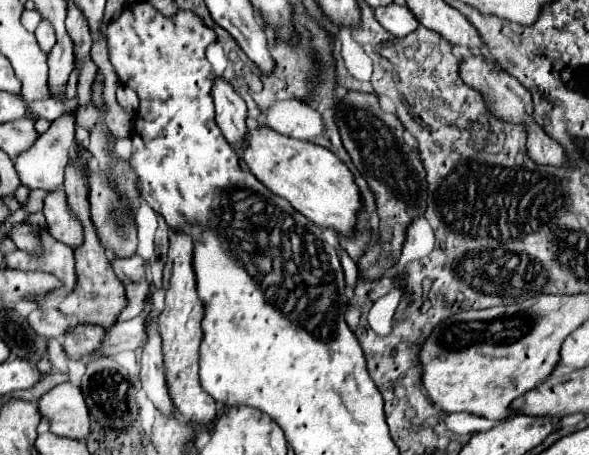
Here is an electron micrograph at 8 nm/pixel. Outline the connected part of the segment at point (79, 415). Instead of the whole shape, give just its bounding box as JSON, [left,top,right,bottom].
[39,382,89,438]

